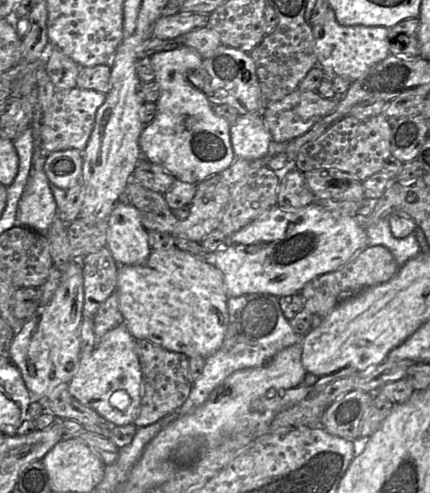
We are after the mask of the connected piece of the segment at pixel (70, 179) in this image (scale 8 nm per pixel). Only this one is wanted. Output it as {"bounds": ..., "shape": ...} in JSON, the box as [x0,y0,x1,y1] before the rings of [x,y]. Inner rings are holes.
{"bounds":[44,149,83,190],"shape":[[[66,149],[49,153],[44,170],[53,185],[68,190],[81,181],[83,153],[77,149]]]}

